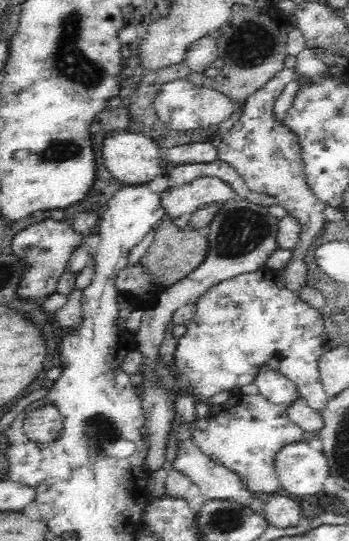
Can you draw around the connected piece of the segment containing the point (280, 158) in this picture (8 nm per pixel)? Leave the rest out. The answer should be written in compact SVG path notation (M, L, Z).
M282 69L276 73L264 88L254 92L242 106L242 116L230 127L230 130L219 138L218 159L232 164L244 178L246 187L253 192L268 194L275 199L275 204L282 206L290 216L300 220L303 231L301 242L292 249L293 256L281 271L284 283L293 291L306 288L307 265L304 262L309 247L327 222L325 209L329 206L319 200L313 186L309 186L309 176L304 171L304 147L300 135L292 131L282 117L276 117L274 106L284 87L294 82L291 69Z

